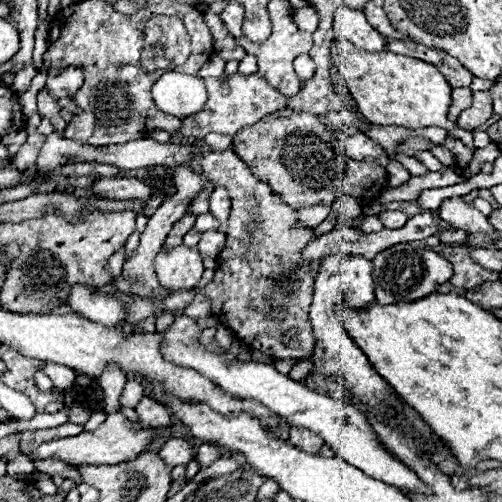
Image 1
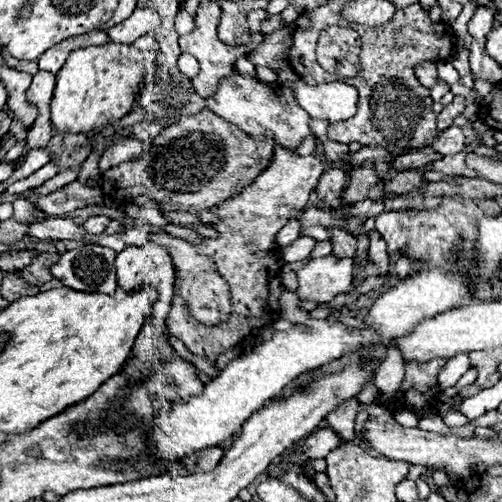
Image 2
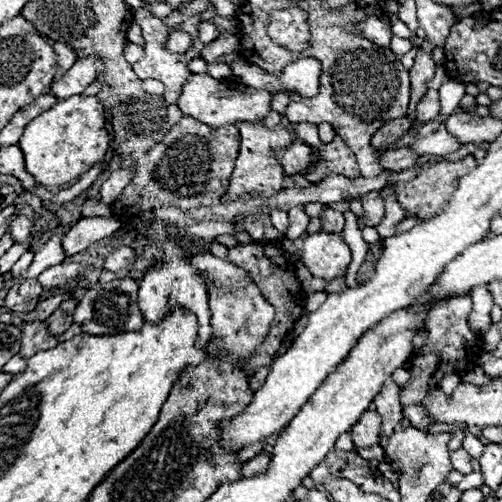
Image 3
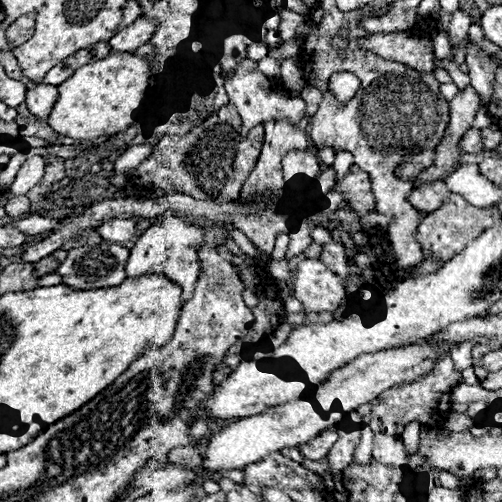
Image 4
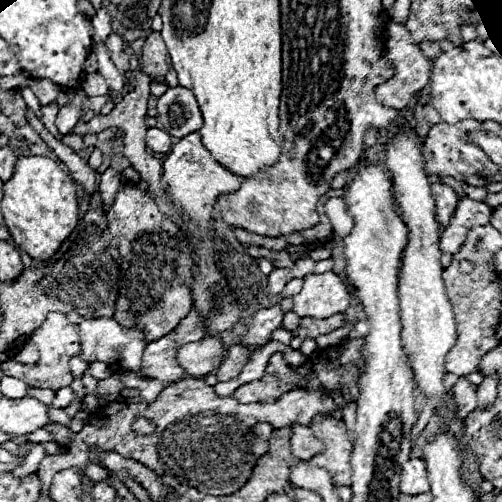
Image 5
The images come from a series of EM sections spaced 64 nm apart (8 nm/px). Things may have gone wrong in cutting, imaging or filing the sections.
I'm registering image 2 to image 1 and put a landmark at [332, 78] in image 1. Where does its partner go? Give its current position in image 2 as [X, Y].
[158, 76]

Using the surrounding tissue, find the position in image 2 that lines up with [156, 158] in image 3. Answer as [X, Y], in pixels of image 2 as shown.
[165, 145]

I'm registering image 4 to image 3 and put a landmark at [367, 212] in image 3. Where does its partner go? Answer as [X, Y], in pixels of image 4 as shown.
[372, 249]

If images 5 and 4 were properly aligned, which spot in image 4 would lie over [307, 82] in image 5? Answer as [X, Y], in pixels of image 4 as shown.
[125, 404]

